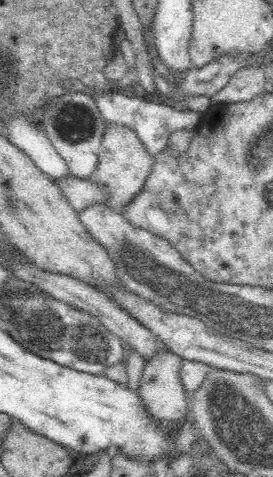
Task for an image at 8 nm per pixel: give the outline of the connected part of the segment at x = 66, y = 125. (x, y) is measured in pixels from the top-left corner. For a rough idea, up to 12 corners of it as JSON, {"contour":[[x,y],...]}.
{"contour":[[70,90],[39,123],[69,174],[90,178],[108,123]]}

